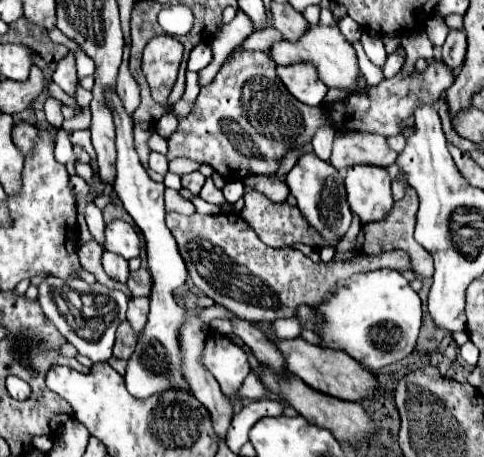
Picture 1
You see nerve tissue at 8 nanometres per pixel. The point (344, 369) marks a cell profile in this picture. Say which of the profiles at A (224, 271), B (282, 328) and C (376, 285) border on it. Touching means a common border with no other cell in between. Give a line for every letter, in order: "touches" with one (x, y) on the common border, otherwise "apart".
A: touches (263, 320)
B: touches (281, 337)
C: touches (345, 353)

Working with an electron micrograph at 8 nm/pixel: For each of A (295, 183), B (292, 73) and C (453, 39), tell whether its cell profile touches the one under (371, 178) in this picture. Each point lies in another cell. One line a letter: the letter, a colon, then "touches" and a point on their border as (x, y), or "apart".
A: touches (346, 193)
B: apart
C: apart

